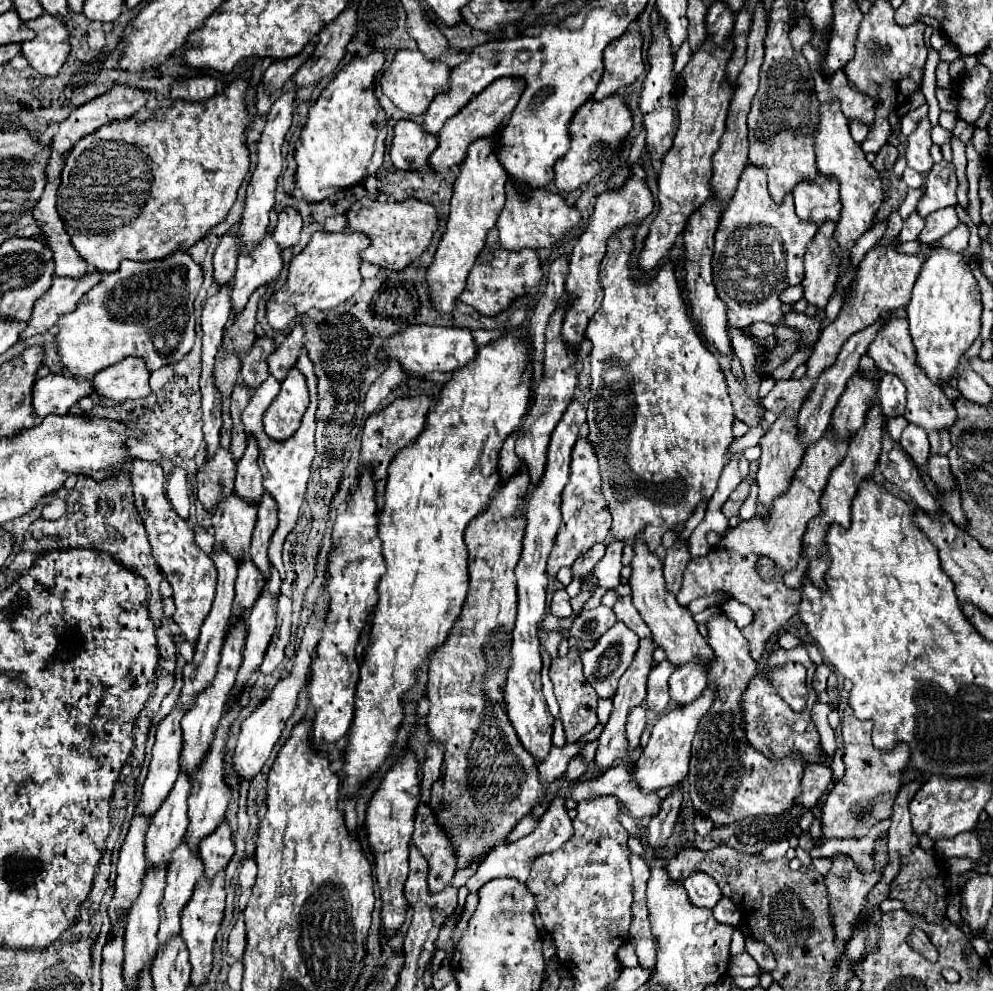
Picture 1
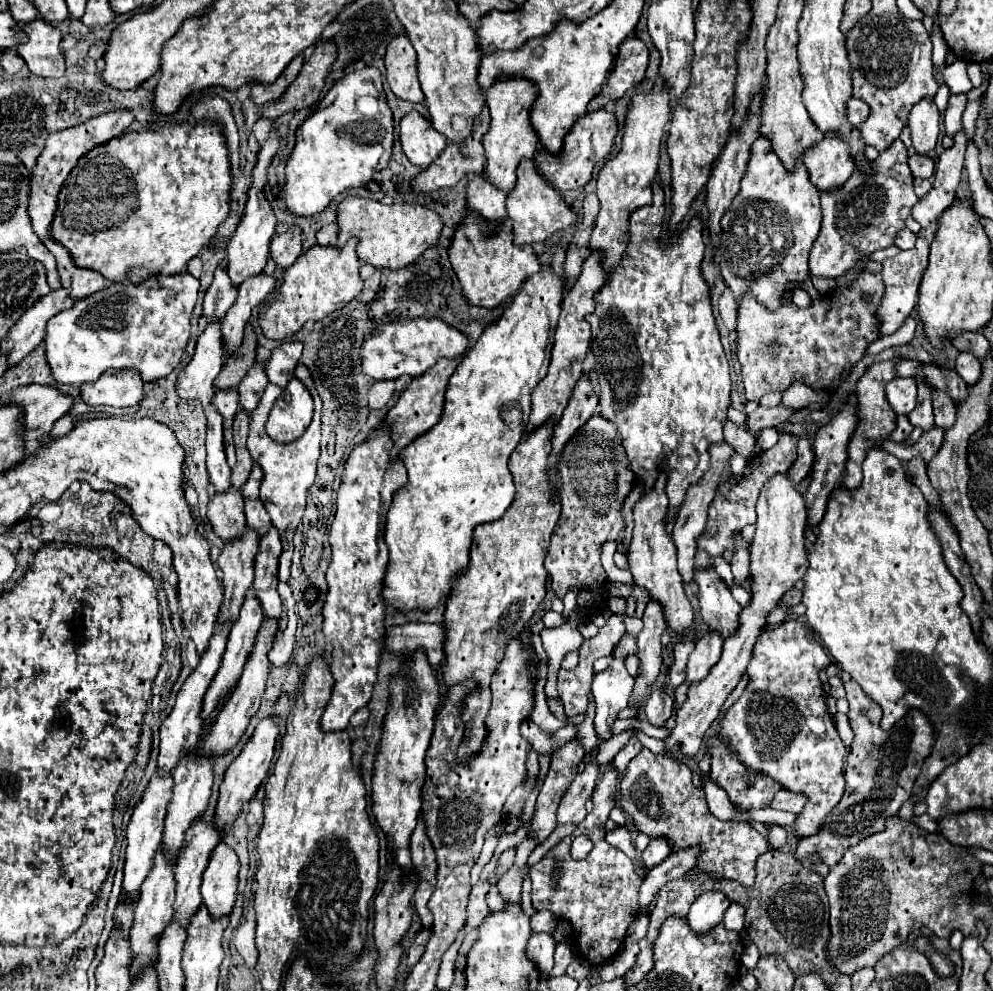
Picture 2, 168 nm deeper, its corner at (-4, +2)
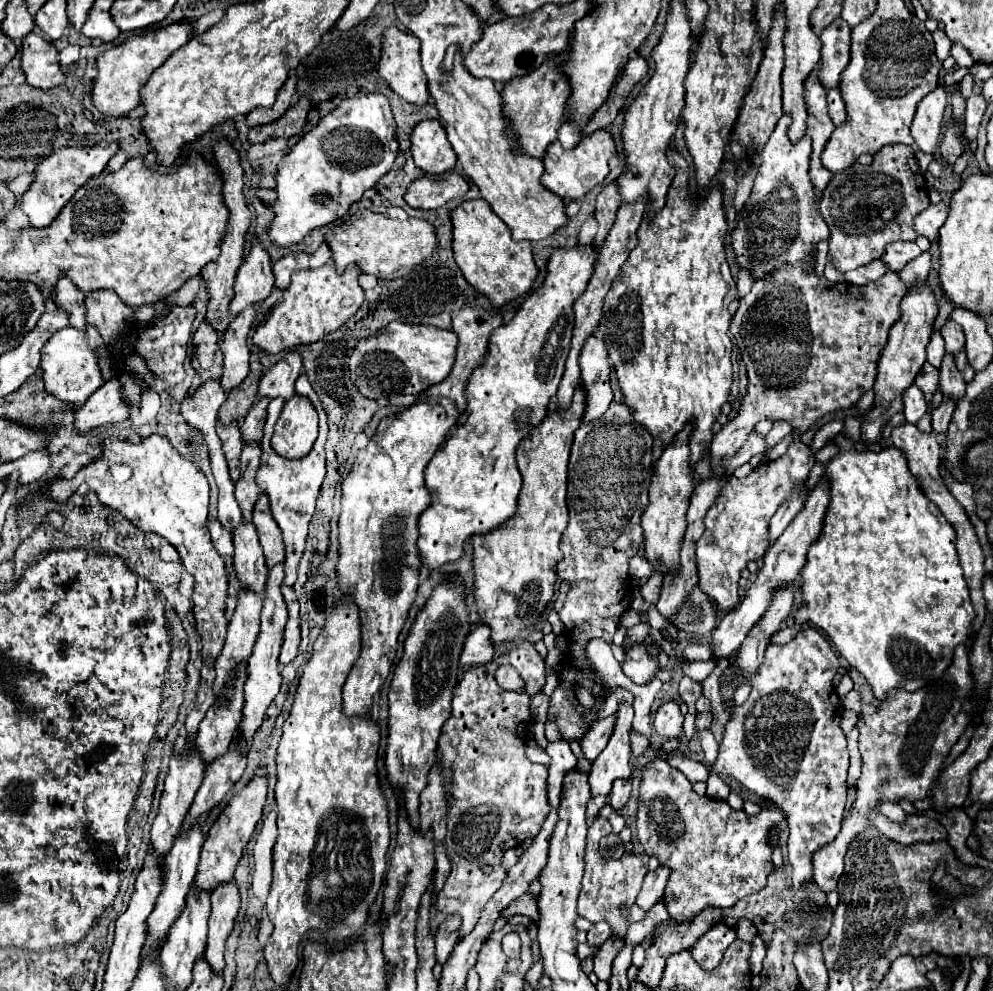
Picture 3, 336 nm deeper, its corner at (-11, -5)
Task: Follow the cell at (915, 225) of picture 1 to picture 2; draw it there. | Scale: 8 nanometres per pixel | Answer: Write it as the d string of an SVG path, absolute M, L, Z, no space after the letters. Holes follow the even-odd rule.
M901 229L899 233L897 233L897 237L895 237L895 245L899 247L899 249L911 249L913 245L915 245L915 239L917 239L917 235L911 231L911 229Z

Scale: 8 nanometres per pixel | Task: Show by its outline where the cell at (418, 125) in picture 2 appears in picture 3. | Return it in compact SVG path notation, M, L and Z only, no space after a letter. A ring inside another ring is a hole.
M422 120L412 132L412 158L426 174L444 174L454 170L456 152L446 138L440 120Z

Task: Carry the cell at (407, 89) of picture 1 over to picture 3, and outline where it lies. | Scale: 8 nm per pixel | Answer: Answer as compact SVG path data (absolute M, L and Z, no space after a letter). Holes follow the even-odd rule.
M386 28L382 32L382 52L380 52L380 62L378 62L378 74L382 80L390 86L392 92L402 96L410 104L426 104L430 98L428 92L428 80L426 74L420 66L420 40L404 30L398 28Z

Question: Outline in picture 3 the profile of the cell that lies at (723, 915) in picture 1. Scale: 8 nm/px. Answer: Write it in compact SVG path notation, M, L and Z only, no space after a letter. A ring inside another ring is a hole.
M740 920L736 924L736 932L738 932L738 938L744 940L744 942L752 942L754 936L758 934L756 926L752 926L752 922L748 922L748 920Z

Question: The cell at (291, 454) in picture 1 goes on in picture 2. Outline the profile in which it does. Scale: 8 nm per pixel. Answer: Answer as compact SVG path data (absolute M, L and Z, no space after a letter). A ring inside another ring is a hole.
M299 363L297 369L301 371L303 385L309 389L309 393L315 399L315 415L313 415L313 421L307 427L307 431L297 441L291 441L289 445L275 443L273 439L269 439L269 435L265 431L265 417L259 417L259 405L257 405L255 411L249 415L251 423L249 423L249 437L247 437L247 449L253 457L253 461L257 461L265 473L263 485L261 485L261 499L265 501L265 507L271 515L273 525L279 529L283 551L287 551L287 553L281 553L281 557L279 557L279 581L289 581L289 567L291 567L291 555L293 555L291 553L293 551L293 533L301 521L301 515L305 509L305 497L315 479L315 469L317 469L317 459L319 459L319 437L321 437L321 397L319 397L317 389L313 387L309 369L303 363Z

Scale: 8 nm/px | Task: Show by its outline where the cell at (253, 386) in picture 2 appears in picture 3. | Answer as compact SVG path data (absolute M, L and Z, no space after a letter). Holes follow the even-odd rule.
M260 398L252 410L248 412L248 418L244 418L244 422L240 424L240 432L242 432L242 440L246 444L260 444L262 440L262 428L266 422L266 408L268 408L270 400L268 398Z

